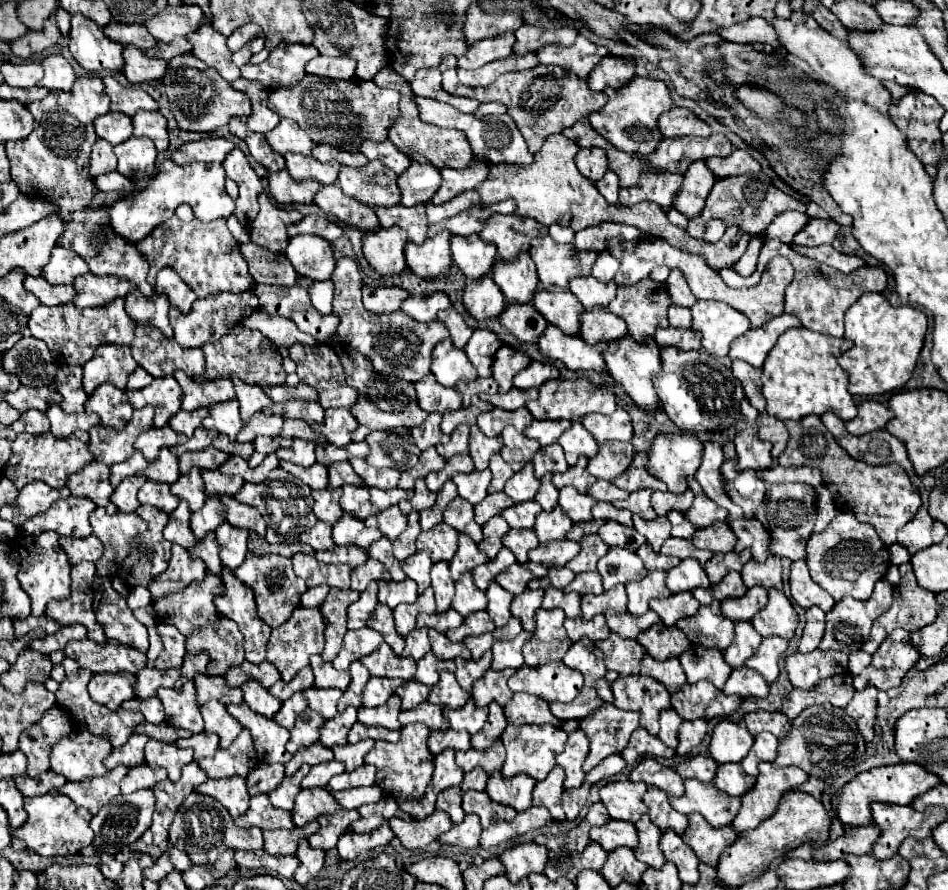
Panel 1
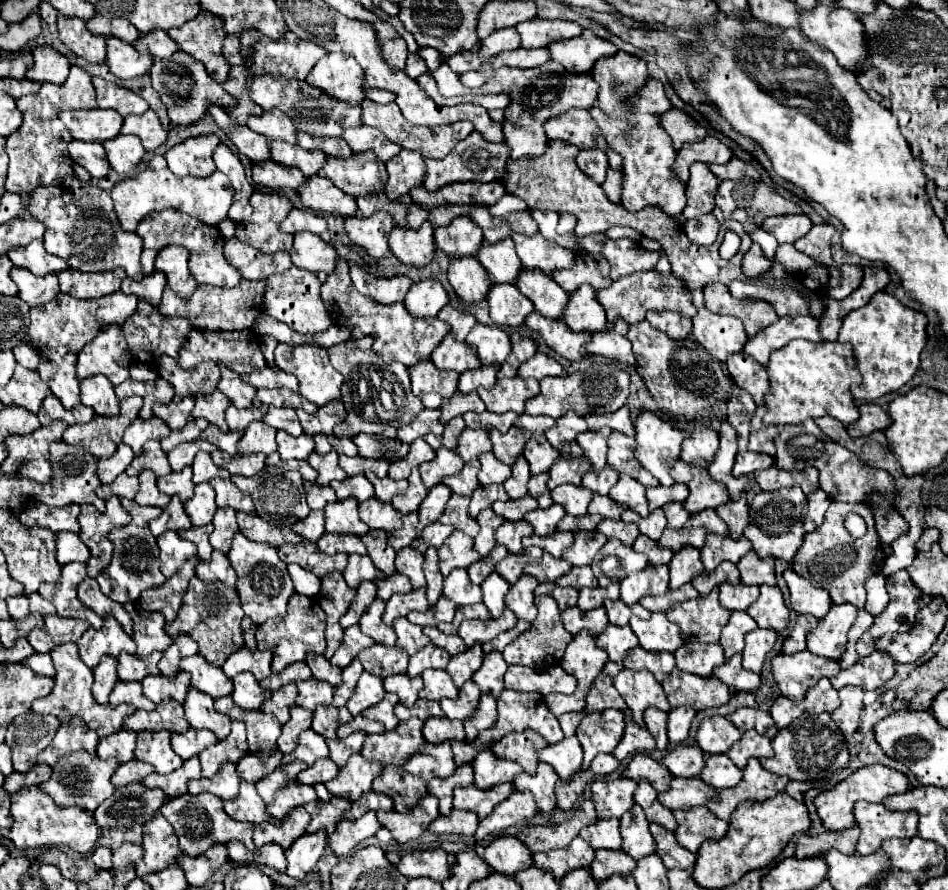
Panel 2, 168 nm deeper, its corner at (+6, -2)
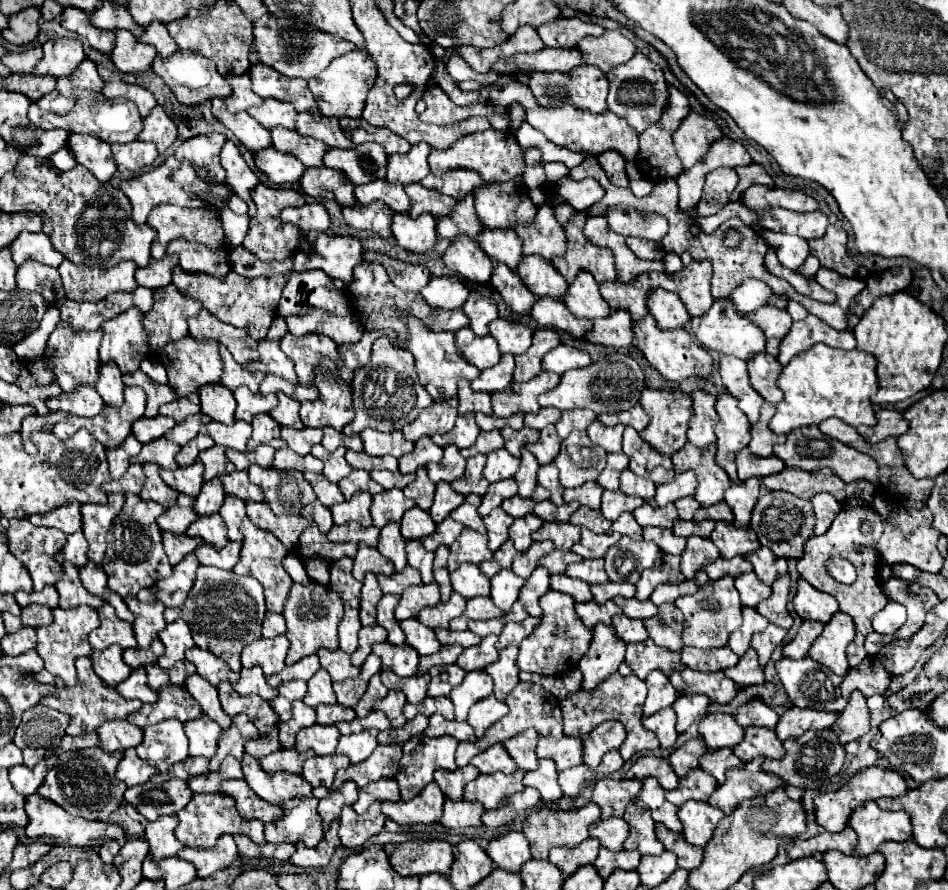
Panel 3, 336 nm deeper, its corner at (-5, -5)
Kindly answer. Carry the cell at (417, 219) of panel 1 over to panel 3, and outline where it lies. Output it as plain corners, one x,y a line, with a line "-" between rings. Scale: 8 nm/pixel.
374,180
366,186
354,186
354,194
356,194
356,202
358,204
370,204
374,200
382,200
386,202
394,212
408,212
408,206
410,206
410,200
404,192
404,186
400,184
390,184
386,180

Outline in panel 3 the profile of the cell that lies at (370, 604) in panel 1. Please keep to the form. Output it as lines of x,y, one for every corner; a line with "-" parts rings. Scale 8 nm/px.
372,572
366,574
362,594
360,594
360,622
362,626
376,624
376,606
382,598
382,590
376,582
376,576

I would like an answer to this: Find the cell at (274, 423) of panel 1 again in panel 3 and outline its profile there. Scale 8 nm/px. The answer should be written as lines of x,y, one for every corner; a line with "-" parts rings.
240,386
236,392
234,392
234,398
238,402
238,408
236,408
236,418
238,420
244,420
244,422
250,422
256,414
262,414
262,412
270,412
278,398
276,394
252,394
246,386

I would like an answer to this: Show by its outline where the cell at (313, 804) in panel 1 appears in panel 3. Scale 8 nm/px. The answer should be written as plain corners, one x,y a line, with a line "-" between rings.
244,754
242,758
242,770
244,770
244,780
250,784
250,788
266,802
272,804
282,804
290,798
310,798
312,796
312,786
302,776
294,774
268,774
256,758
250,754

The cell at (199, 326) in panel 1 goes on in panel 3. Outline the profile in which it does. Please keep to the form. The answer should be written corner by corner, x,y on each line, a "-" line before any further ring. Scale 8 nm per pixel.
180,266
172,270
172,284
180,288
182,294
196,298
202,302
202,306
214,314
218,320
236,326
236,328
246,328
248,334
254,340
264,340
266,332
274,320
276,306
280,302
280,294
284,288
286,278
282,274
274,274
268,278
240,278
234,270
230,270
224,278
212,278
210,274
184,274

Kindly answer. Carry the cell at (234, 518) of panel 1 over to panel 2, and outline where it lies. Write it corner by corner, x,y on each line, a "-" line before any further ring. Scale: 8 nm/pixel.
213,479
211,487
217,493
217,507
231,507
235,511
245,511
245,513
253,513
253,501
249,495
243,495
241,491
237,491
237,487
231,481
223,481
223,479

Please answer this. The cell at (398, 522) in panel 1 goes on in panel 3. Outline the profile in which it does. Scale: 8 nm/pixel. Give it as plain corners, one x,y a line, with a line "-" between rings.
384,490
374,496
370,514
372,514
372,524
376,528
384,528
388,522
400,522
402,514
416,506
410,498
402,494
402,490

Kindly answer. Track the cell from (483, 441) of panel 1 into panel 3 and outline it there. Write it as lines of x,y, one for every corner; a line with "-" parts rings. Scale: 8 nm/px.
490,430
490,432
480,432
474,446
460,450
460,454
464,458
470,458
470,456
476,456
476,454
488,454
488,452
498,450
502,446
504,446
504,438
500,436
500,430

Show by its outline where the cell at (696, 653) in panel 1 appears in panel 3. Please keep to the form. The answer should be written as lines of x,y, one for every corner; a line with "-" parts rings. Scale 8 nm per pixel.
682,648
682,662
684,666
698,670
698,672
716,672
716,670
726,670
730,666
736,666
738,656
728,648
712,648
712,650
700,650
700,648

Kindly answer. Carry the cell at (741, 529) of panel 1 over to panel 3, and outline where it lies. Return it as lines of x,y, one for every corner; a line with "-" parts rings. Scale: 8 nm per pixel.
748,478
746,482
734,482
726,494
724,500
734,512
734,526
750,526
752,508
758,500
760,492
760,480

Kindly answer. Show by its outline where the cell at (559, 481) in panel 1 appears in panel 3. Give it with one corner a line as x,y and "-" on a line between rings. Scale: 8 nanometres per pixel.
574,430
562,440
562,450
554,458
560,470
560,484
564,488
576,488
588,480
596,480
606,466
606,450
592,444
586,432

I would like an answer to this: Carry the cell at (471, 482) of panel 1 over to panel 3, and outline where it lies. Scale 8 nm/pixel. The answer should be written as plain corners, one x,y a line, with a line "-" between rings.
472,456
468,458
468,464
466,464
466,474
458,480
454,480
450,486
454,490
458,490
460,494
468,496
468,494
478,494
478,496
484,496
486,490
488,490
488,480
484,478
482,470
484,470
484,464
486,464
486,456

